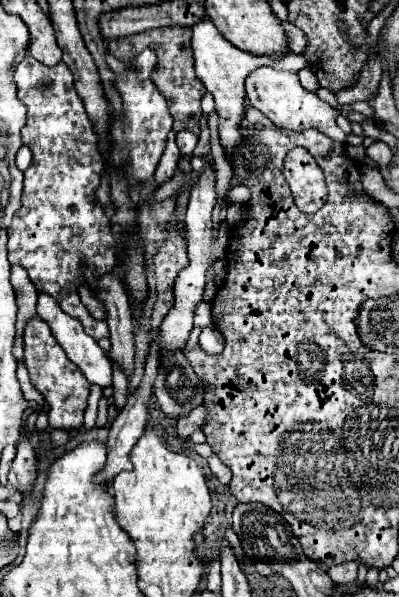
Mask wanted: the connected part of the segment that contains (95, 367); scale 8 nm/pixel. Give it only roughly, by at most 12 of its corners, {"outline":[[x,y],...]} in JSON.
{"outline":[[49,294],[37,314],[91,384],[113,386],[107,354]]}

